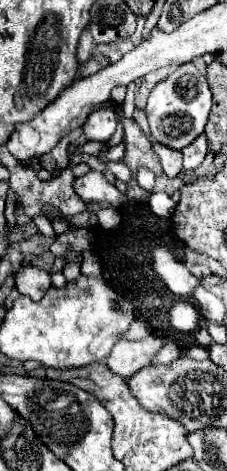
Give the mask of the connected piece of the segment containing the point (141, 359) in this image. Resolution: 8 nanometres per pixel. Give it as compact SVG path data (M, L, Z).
M148 337L144 341L118 341L112 347L112 353L106 365L120 377L132 377L136 371L146 367L152 355L162 347L158 337Z

